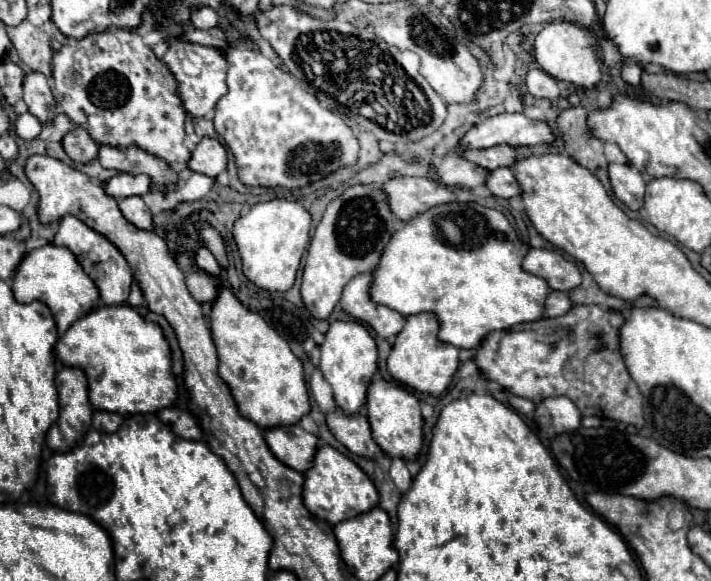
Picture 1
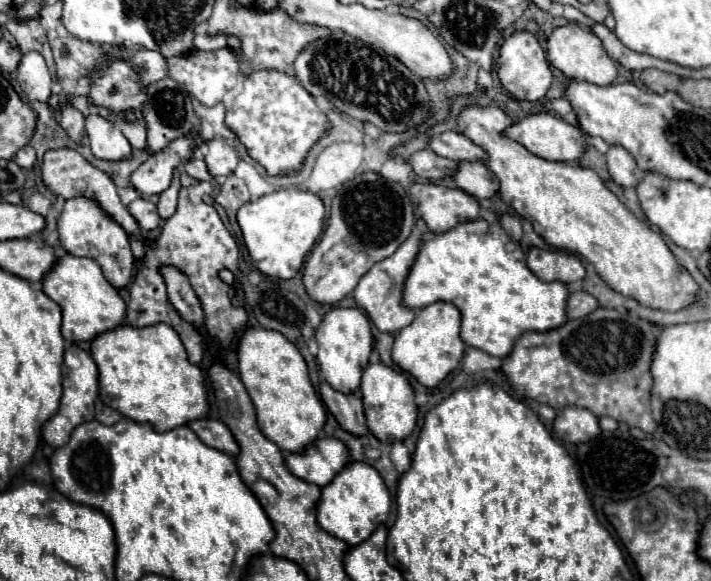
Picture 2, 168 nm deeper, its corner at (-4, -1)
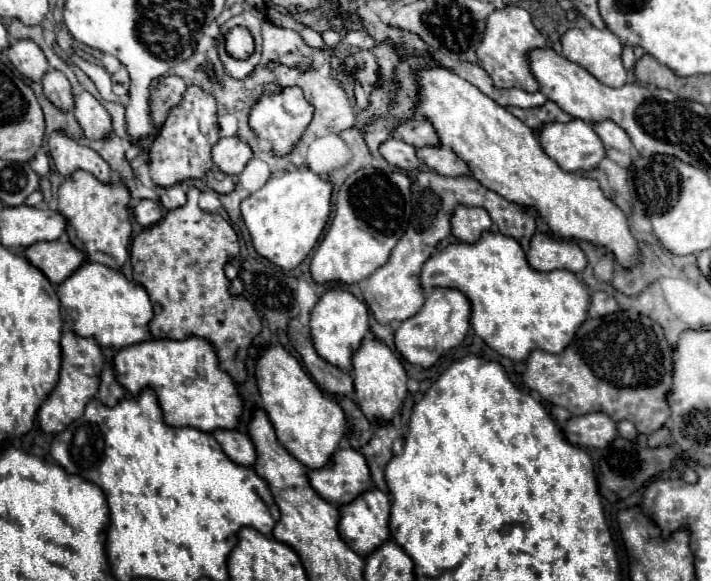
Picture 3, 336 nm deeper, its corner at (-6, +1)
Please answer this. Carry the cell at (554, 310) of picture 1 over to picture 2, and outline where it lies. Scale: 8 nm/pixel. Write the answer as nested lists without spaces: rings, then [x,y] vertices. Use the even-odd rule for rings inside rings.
[[[571,292],[567,300],[567,316],[569,318],[581,318],[587,316],[597,308],[597,300],[587,292]]]

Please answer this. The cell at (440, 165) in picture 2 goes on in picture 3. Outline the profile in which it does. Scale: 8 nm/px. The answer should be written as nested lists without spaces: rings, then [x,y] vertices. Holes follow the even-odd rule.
[[[389,138],[379,146],[379,154],[401,170],[417,170],[421,166],[419,158],[415,158],[415,148],[407,142],[399,142],[397,138]]]

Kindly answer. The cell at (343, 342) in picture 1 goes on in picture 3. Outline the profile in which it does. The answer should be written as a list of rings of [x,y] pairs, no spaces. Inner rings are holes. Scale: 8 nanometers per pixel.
[[[329,288],[323,292],[323,296],[317,300],[315,308],[311,310],[311,338],[317,354],[331,362],[333,366],[339,366],[341,370],[351,368],[351,350],[363,342],[367,330],[369,330],[369,312],[365,302],[355,298],[351,292],[345,292],[341,288]]]

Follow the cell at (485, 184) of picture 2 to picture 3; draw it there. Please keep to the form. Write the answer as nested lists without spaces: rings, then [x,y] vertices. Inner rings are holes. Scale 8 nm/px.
[[[423,146],[417,148],[417,158],[429,166],[431,170],[443,174],[443,176],[461,176],[461,174],[471,174],[467,170],[465,162],[459,162],[459,158],[455,158],[455,154],[451,154],[451,150],[443,148],[443,146]]]

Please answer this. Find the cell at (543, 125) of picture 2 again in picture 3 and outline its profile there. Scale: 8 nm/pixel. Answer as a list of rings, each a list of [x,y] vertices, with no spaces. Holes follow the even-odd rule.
[[[571,120],[567,124],[563,122],[551,122],[539,132],[539,142],[543,150],[565,170],[565,172],[579,172],[579,170],[595,170],[605,156],[605,146],[601,138],[595,134],[593,126],[583,120]]]

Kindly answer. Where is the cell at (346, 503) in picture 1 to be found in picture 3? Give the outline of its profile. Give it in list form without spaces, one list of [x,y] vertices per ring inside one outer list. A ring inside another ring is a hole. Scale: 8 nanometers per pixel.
[[[371,488],[363,494],[359,494],[351,504],[341,506],[343,518],[339,520],[339,534],[343,534],[343,540],[351,550],[355,550],[359,556],[369,556],[373,550],[377,550],[383,542],[389,540],[389,498],[377,488]]]

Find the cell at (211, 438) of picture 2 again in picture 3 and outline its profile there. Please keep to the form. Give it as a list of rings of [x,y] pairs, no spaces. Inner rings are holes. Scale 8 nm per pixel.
[[[217,430],[213,432],[213,436],[221,444],[223,452],[229,456],[231,462],[245,468],[255,464],[255,458],[257,458],[255,444],[247,434],[241,434],[239,430]]]

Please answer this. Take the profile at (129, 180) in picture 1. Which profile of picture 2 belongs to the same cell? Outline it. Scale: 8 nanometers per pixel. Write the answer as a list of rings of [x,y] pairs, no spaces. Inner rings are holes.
[[[181,136],[181,138],[173,140],[173,144],[169,144],[165,150],[151,154],[149,160],[143,162],[137,168],[137,172],[131,174],[129,182],[135,186],[137,192],[141,192],[145,196],[161,194],[163,190],[169,188],[173,170],[189,158],[191,150],[193,150],[191,138]]]

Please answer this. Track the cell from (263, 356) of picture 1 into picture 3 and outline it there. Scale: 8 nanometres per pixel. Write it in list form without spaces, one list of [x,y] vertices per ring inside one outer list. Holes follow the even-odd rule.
[[[279,344],[261,348],[255,366],[255,378],[261,392],[261,406],[267,412],[279,442],[309,470],[323,468],[341,440],[349,436],[349,418],[337,400],[327,396],[301,368],[301,364]]]

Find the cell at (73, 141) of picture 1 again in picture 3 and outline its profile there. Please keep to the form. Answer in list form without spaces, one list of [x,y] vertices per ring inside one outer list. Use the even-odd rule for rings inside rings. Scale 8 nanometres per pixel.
[[[47,70],[43,80],[43,94],[61,110],[71,110],[73,108],[73,94],[71,94],[71,84],[67,76],[59,70]]]

